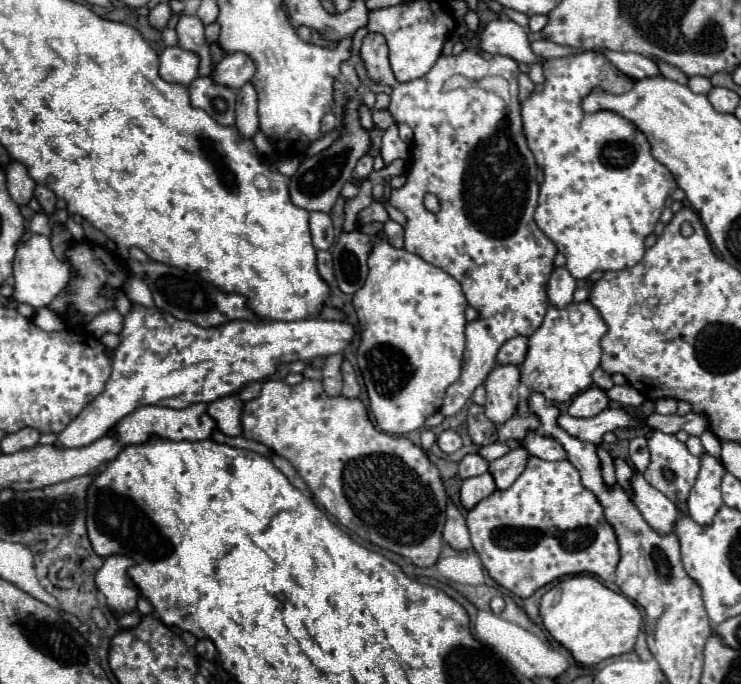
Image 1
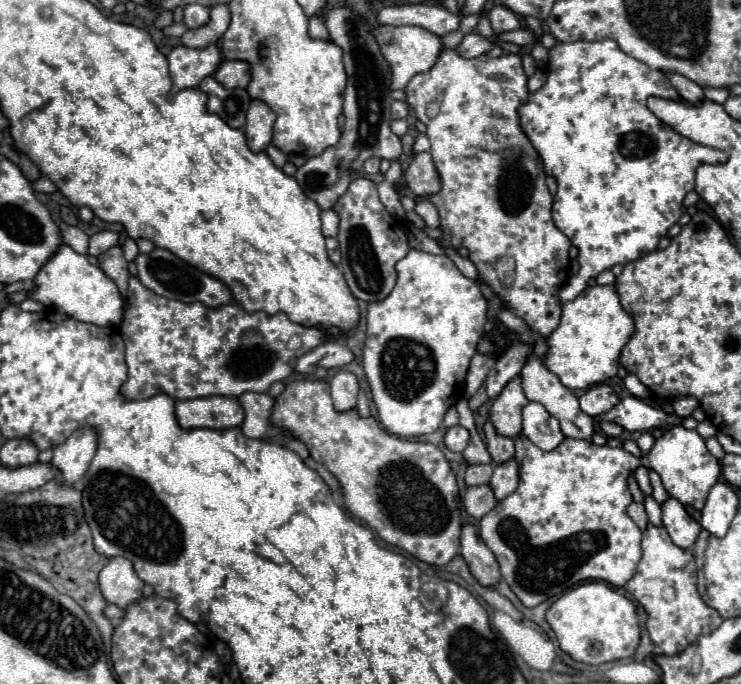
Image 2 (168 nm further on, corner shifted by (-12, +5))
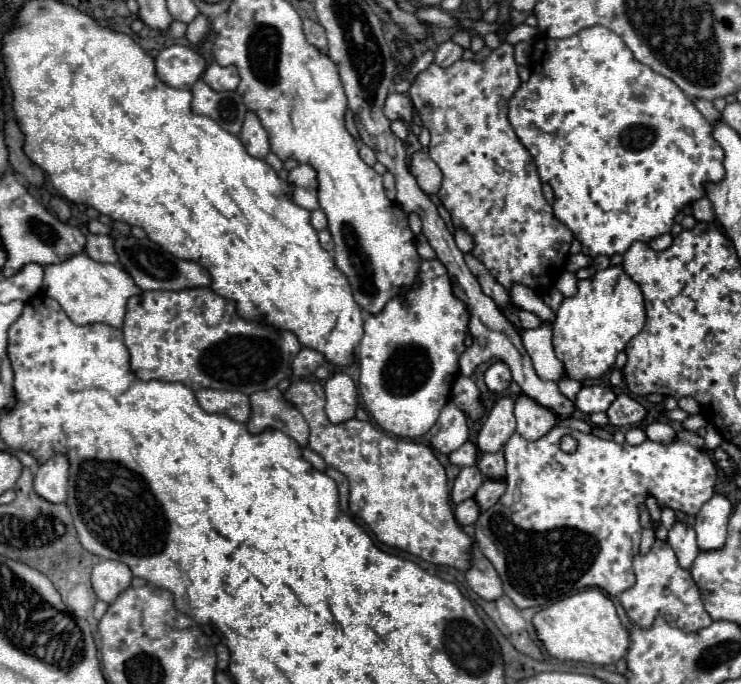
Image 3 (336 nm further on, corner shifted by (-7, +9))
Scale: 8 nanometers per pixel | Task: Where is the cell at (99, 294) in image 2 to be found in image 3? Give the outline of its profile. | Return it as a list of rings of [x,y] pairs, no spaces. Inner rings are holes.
[[[79,252],[59,264],[45,266],[43,290],[47,296],[51,296],[59,302],[59,306],[65,310],[65,314],[75,324],[103,322],[103,324],[109,324],[115,328],[123,326],[127,300],[133,294],[141,292],[125,270],[121,270],[119,266],[113,266],[113,264],[95,262],[85,252]]]

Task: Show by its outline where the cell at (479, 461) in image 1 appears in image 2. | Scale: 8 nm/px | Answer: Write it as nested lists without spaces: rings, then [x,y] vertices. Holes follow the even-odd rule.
[[[476,464],[476,466],[468,466],[466,470],[466,486],[480,486],[480,484],[488,484],[490,476],[492,476],[492,464]]]

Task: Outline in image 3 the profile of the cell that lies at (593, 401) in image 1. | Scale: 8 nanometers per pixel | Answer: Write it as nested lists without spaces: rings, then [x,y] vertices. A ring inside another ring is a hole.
[[[583,386],[575,398],[575,406],[585,412],[585,414],[593,414],[593,412],[605,412],[611,402],[615,400],[615,392],[605,388],[605,386]]]

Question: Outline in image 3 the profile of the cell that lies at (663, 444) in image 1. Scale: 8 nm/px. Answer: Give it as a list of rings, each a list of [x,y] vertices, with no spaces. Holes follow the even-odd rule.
[[[555,426],[547,436],[535,440],[535,442],[527,442],[523,436],[519,436],[517,432],[509,438],[509,442],[505,444],[503,448],[505,452],[505,462],[507,462],[507,490],[505,494],[499,498],[499,502],[489,508],[487,512],[481,512],[479,520],[477,520],[477,526],[475,526],[475,542],[479,546],[479,550],[491,560],[491,564],[495,566],[499,578],[503,580],[503,590],[505,594],[513,600],[513,604],[517,608],[531,608],[531,606],[545,606],[549,602],[555,602],[563,596],[569,596],[581,588],[587,588],[587,586],[599,586],[601,590],[605,590],[607,594],[611,596],[617,596],[621,594],[623,590],[631,588],[635,584],[635,574],[633,574],[633,566],[631,566],[631,560],[633,556],[639,552],[639,540],[641,540],[641,526],[639,526],[639,510],[637,506],[645,500],[647,494],[653,494],[659,502],[659,506],[669,506],[673,510],[681,510],[685,514],[697,514],[699,508],[713,496],[715,492],[715,482],[717,482],[717,468],[709,456],[709,452],[705,450],[705,442],[703,438],[697,434],[697,432],[689,432],[689,430],[679,430],[675,440],[671,444],[661,444],[661,442],[653,442],[653,440],[645,440],[643,444],[639,446],[629,446],[629,444],[617,444],[615,440],[601,440],[593,434],[583,434],[579,430],[573,430],[573,428],[565,428],[565,426]],[[563,434],[571,434],[579,446],[575,452],[567,454],[559,448],[559,440]]]

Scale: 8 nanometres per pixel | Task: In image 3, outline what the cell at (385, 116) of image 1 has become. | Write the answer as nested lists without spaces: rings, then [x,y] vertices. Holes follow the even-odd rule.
[[[391,92],[391,94],[387,96],[387,102],[385,102],[385,116],[387,116],[389,120],[411,122],[411,116],[413,116],[413,104],[411,104],[409,96]]]

